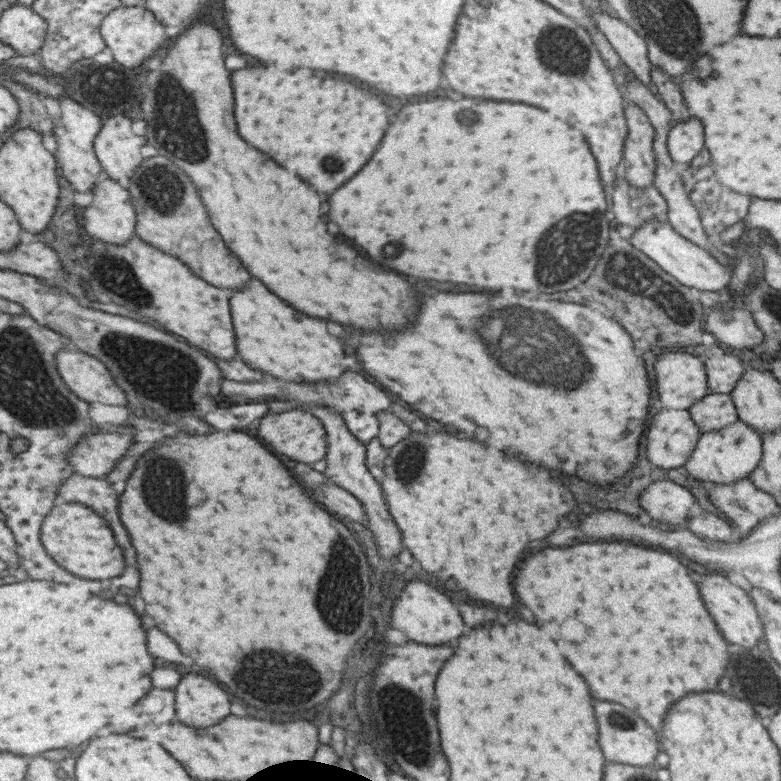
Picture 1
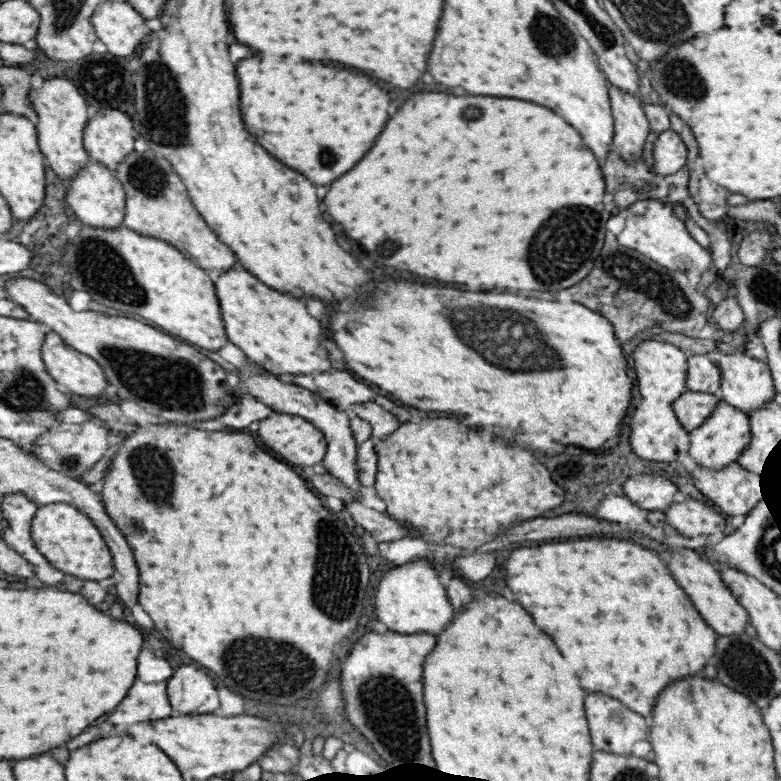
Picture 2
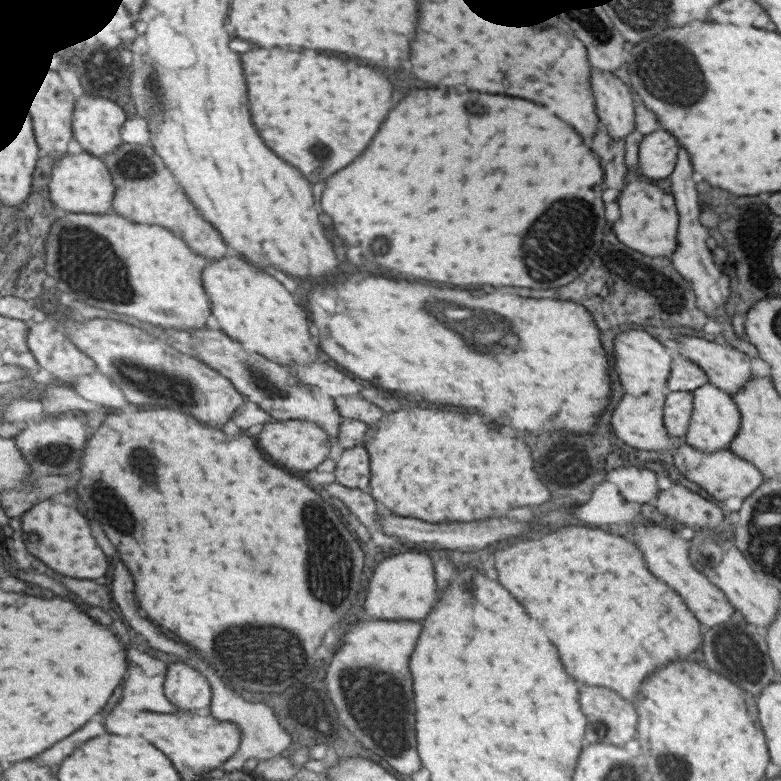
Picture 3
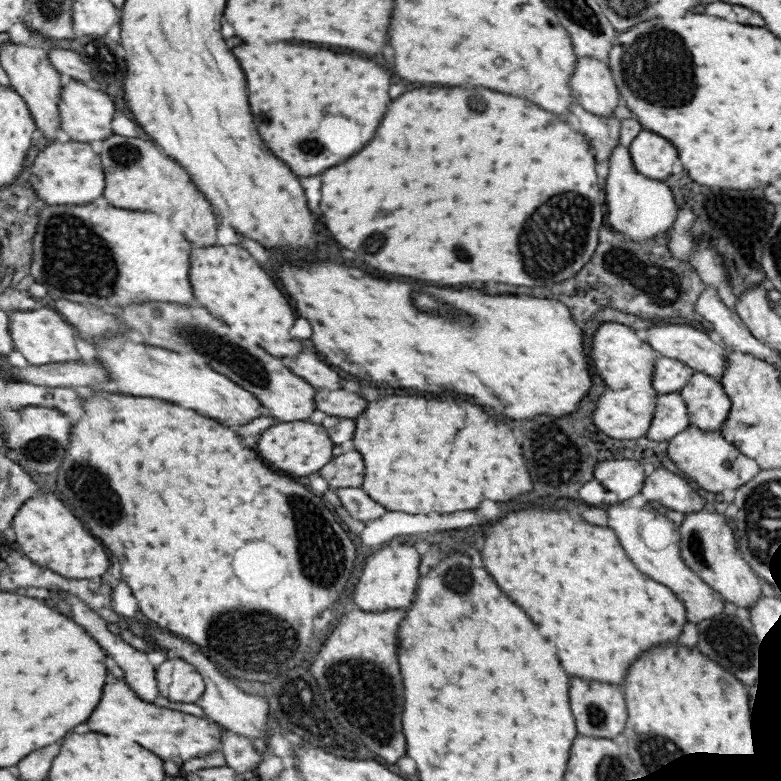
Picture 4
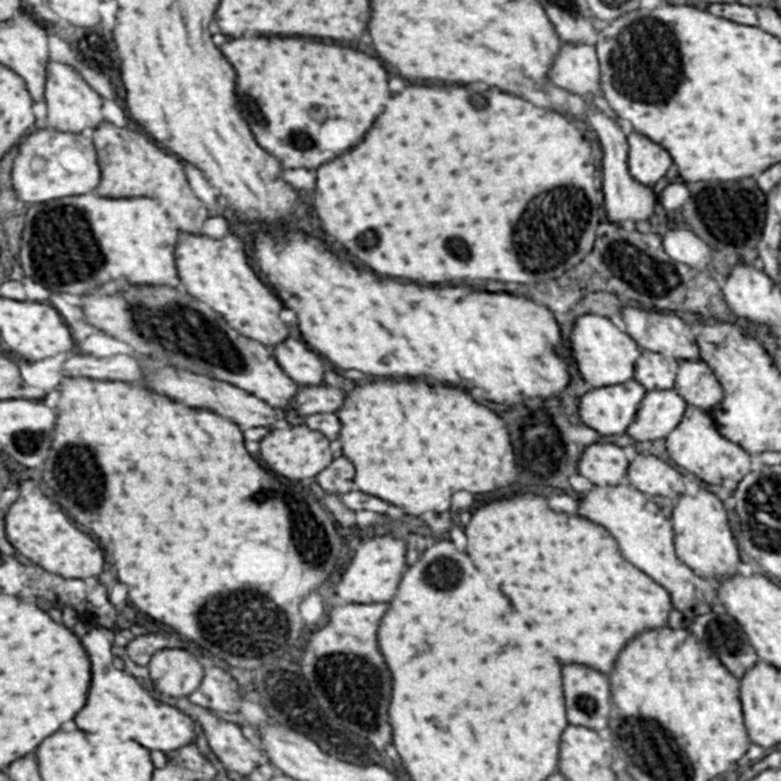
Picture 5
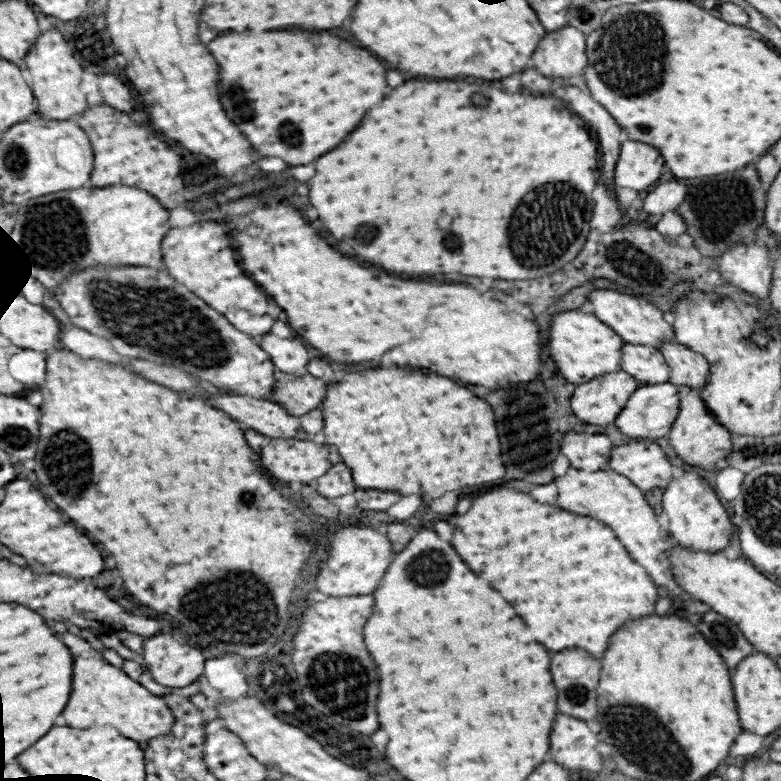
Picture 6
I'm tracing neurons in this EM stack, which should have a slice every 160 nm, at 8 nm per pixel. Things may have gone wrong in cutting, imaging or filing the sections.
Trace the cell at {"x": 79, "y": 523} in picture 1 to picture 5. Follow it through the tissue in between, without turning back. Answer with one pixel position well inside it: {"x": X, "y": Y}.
{"x": 35, "y": 526}

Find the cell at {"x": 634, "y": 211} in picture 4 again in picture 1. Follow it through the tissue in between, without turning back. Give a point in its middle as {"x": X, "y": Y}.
{"x": 693, "y": 267}

